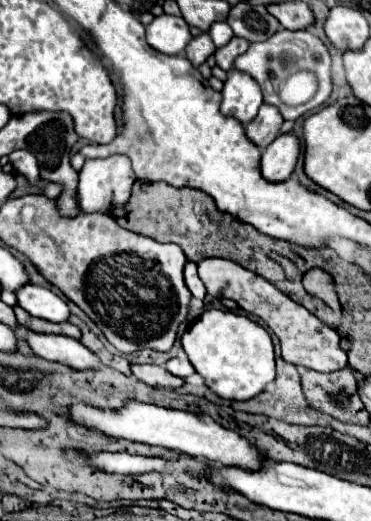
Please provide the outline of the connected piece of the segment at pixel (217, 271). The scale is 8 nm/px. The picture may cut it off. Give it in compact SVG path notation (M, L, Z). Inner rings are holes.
M204 259L198 263L200 279L208 291L208 295L216 299L232 299L236 301L244 311L258 315L268 323L268 327L276 333L276 337L282 343L282 359L294 365L302 365L314 371L336 371L346 367L346 353L338 347L340 335L330 329L326 323L322 323L316 315L308 313L304 307L300 307L296 301L288 299L284 293L280 293L274 285L258 277L256 273L240 267L238 263L232 263L228 259Z

